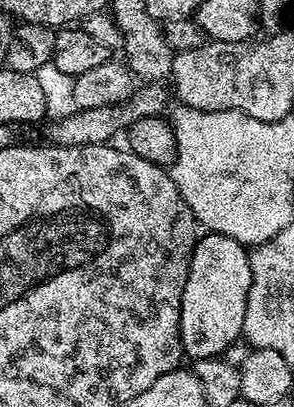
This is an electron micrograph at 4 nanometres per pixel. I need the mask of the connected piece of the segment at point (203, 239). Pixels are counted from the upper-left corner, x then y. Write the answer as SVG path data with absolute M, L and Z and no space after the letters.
M205 233L200 236L193 250L191 265L187 273L187 285L183 289L181 302L181 350L190 360L215 359L226 354L225 350L243 335L243 321L247 309L247 297L253 284L250 252L244 243L226 235Z

